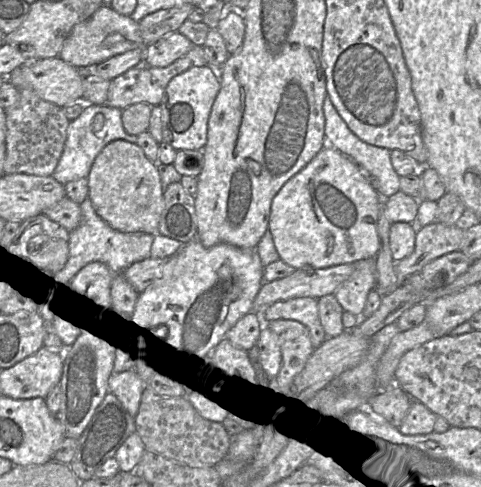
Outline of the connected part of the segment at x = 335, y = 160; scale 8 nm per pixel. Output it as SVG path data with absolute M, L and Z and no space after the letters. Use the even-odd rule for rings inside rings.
M326 143L325 147L274 196L268 229L280 259L298 269L324 269L375 258L379 250L377 224L383 199L370 178L349 157Z

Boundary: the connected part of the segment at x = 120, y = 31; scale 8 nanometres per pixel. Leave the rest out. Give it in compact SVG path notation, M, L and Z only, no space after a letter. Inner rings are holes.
M102 5L91 17L73 27L64 40L59 58L76 68L81 68L94 66L132 49L145 49L138 22L130 16L118 13L110 5Z

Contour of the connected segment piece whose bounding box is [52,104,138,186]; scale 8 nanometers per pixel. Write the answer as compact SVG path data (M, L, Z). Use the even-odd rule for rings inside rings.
M84 104L79 117L69 123L63 152L52 177L64 186L74 180L81 178L87 179L95 158L108 143L114 140L126 140L131 143L137 143L137 139L137 135L127 133L123 127L122 109L107 104ZM97 114L104 116L104 126L101 131L93 133L92 119Z

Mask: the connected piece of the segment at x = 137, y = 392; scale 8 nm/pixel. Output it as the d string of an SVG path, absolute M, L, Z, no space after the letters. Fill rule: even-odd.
M134 369L113 371L108 379L108 388L126 411L135 417L144 390L144 380L141 376Z

